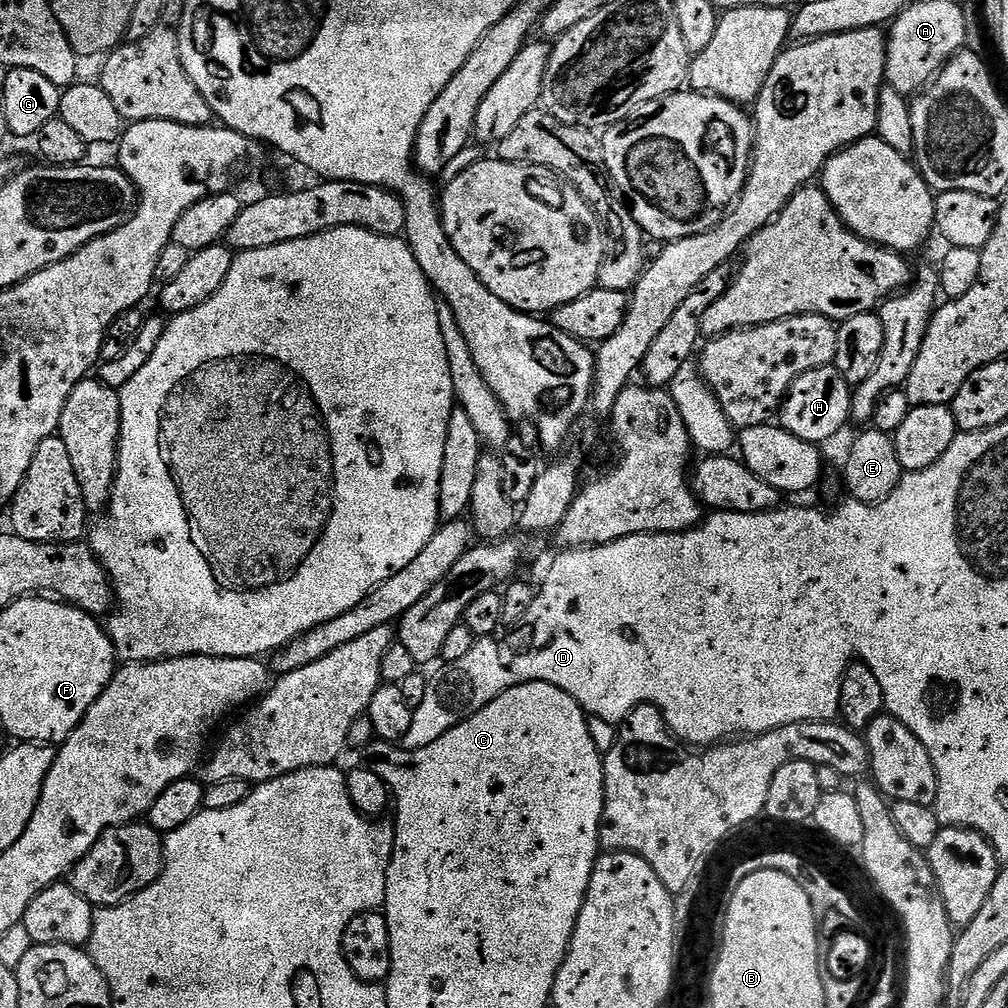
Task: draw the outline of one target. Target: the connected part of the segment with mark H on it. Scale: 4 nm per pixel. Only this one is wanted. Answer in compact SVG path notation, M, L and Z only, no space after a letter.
M835 366L827 368L811 368L802 373L790 386L788 396L778 413L778 423L794 438L802 438L806 442L820 446L823 440L836 436L852 420L853 385L838 374Z

